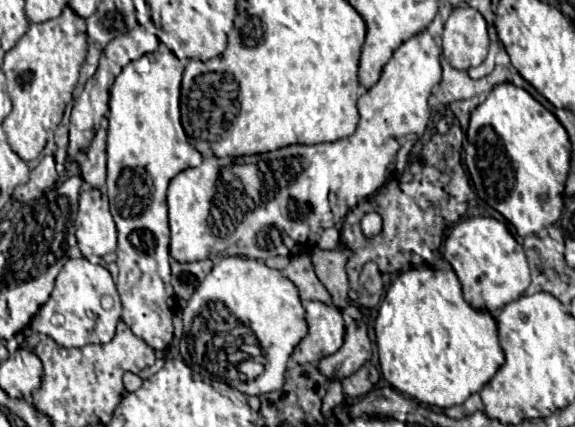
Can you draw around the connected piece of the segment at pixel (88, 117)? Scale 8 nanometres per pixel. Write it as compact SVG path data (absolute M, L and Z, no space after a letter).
M152 22L146 25L138 25L136 28L128 30L124 34L119 35L119 37L114 38L103 50L94 76L86 82L82 94L76 98L74 108L72 108L72 116L70 116L70 142L68 142L68 154L70 156L76 156L80 150L84 150L84 148L90 146L90 142L92 142L98 126L100 126L102 116L108 112L110 86L112 86L114 78L120 74L122 68L129 61L137 60L144 54L158 50L160 42L154 31L156 31L156 27Z

